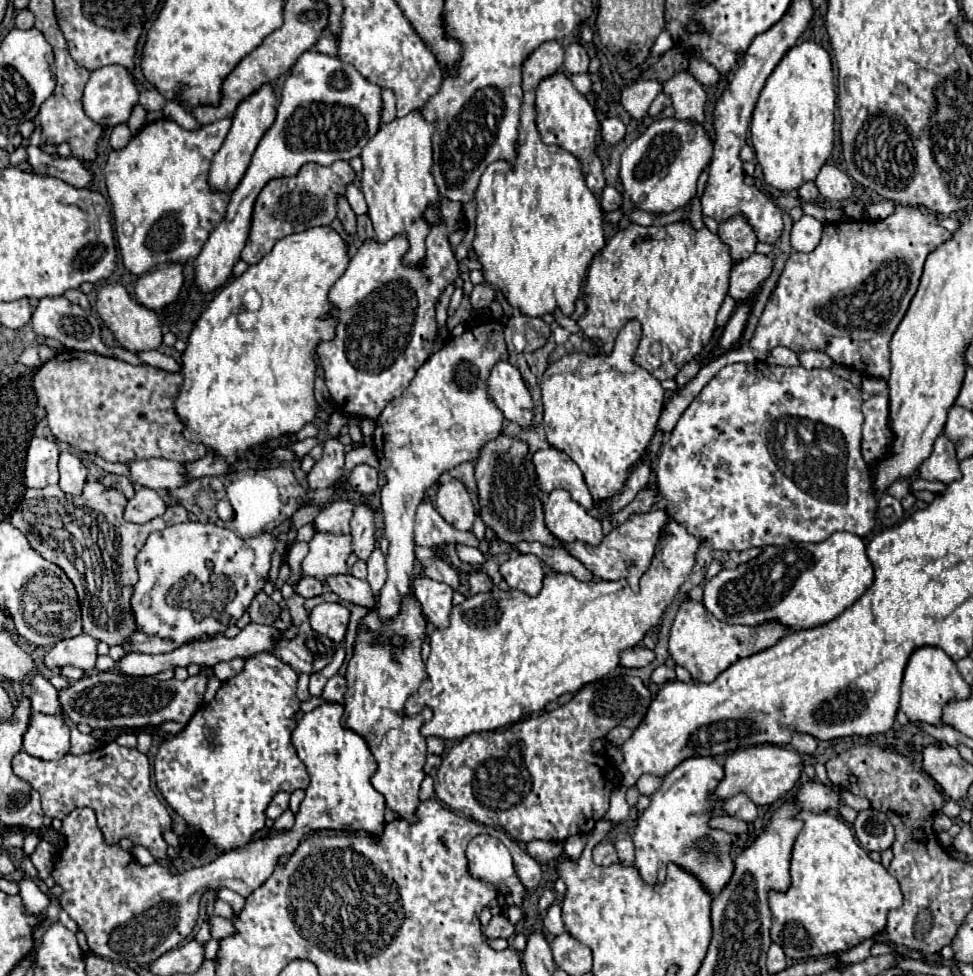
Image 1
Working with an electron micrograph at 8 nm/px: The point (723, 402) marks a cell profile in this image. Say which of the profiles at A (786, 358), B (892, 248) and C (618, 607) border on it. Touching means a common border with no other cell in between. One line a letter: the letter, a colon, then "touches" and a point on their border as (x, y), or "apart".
A: touches (781, 365)
B: touches (706, 384)
C: touches (686, 529)

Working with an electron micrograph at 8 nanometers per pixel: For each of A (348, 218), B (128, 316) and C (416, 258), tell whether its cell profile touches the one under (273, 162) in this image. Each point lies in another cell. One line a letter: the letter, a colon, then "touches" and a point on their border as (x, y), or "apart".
A: apart
B: apart
C: touches (370, 138)

